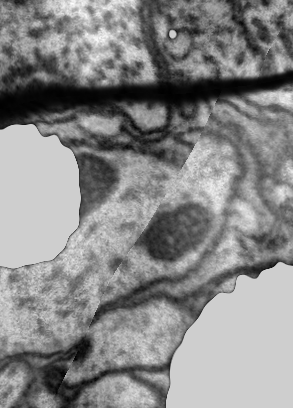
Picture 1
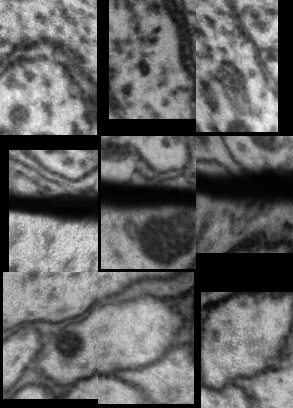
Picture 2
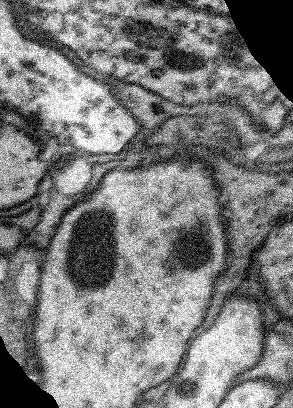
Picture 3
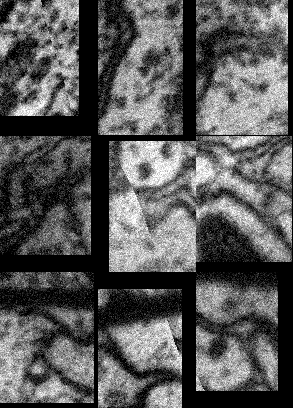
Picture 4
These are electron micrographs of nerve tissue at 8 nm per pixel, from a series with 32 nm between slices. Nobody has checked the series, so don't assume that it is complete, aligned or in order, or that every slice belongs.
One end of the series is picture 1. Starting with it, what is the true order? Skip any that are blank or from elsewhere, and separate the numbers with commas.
1, 2, 3, 4

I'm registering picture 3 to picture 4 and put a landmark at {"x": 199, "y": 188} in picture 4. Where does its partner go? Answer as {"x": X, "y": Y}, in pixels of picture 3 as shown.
{"x": 80, "y": 194}

